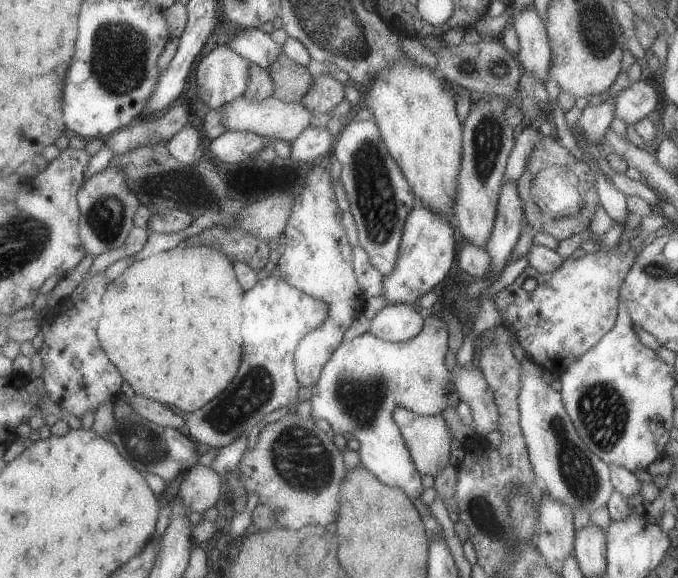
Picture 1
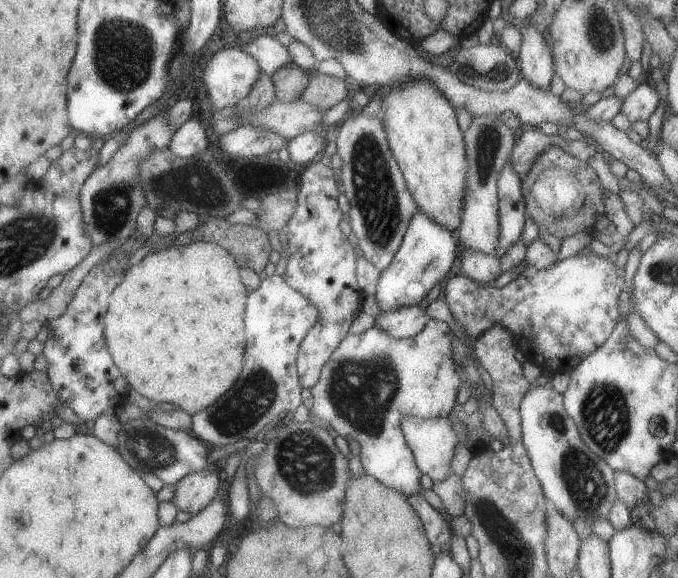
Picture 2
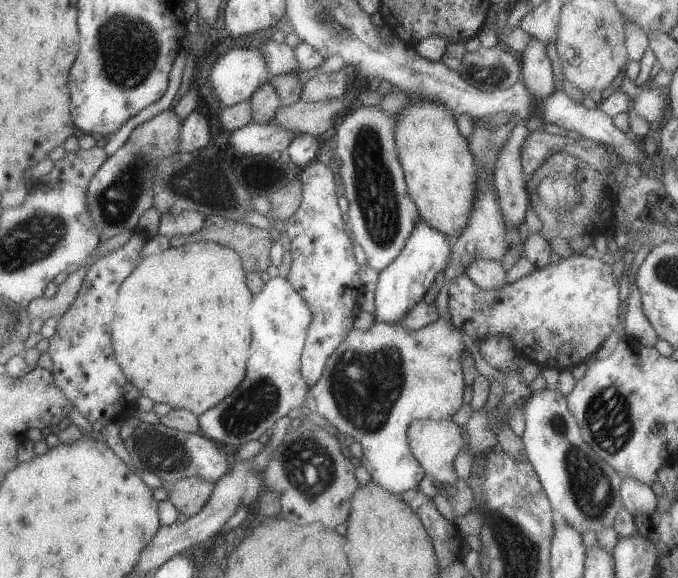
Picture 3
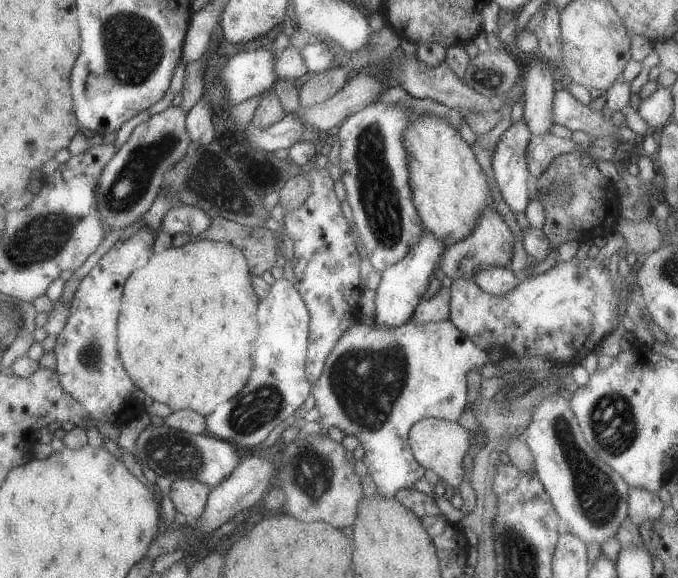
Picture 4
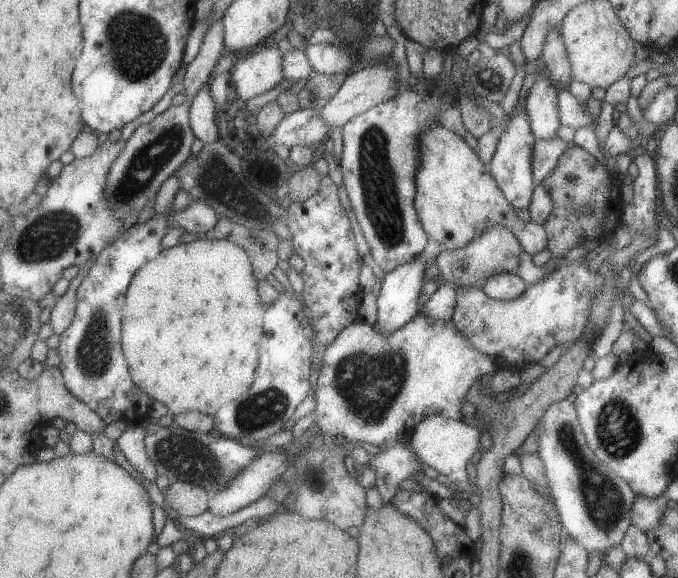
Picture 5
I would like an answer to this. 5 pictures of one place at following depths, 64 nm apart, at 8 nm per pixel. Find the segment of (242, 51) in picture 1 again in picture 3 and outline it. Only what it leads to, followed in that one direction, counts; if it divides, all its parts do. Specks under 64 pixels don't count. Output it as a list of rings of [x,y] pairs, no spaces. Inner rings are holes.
[[[274,40],[262,44],[260,48],[260,54],[264,56],[266,64],[268,64],[268,72],[273,76],[280,76],[281,74],[288,74],[288,72],[294,72],[294,74],[300,74],[302,68],[296,60],[296,54],[294,54],[294,48],[284,43],[277,43]]]

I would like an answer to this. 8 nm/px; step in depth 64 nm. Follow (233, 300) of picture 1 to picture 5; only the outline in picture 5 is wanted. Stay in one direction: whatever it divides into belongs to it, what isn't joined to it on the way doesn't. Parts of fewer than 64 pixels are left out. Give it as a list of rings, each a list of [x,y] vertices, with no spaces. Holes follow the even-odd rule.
[[[203,239],[183,245],[175,245],[168,249],[162,249],[154,260],[148,261],[132,278],[130,286],[126,291],[126,304],[122,309],[122,348],[128,362],[128,368],[134,384],[143,390],[150,398],[162,402],[169,412],[175,416],[184,412],[198,411],[202,414],[214,416],[220,406],[236,400],[244,394],[250,386],[254,376],[257,375],[258,366],[258,342],[262,332],[262,310],[264,304],[258,294],[258,280],[254,276],[254,268],[246,250],[230,240]]]

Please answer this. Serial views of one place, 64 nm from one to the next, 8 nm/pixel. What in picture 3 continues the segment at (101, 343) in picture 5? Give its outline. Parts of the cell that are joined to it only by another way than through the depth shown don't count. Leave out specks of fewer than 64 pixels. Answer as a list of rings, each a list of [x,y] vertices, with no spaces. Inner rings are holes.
[[[138,230],[122,248],[108,252],[106,256],[102,256],[89,266],[76,300],[73,300],[72,306],[58,320],[56,334],[49,338],[50,347],[47,352],[52,358],[51,372],[56,386],[74,404],[74,408],[92,423],[98,420],[106,422],[106,420],[126,419],[138,408],[136,400],[140,390],[126,378],[122,367],[118,364],[110,330],[118,290],[122,282],[142,262],[141,252],[148,241],[146,233]]]

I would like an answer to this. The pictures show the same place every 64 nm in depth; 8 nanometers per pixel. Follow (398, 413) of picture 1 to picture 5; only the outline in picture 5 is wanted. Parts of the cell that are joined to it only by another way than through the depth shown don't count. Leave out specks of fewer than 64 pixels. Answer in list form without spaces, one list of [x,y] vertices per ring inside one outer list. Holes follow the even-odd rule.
[[[440,415],[428,416],[421,420],[412,431],[411,447],[417,458],[424,464],[435,468],[440,474],[448,476],[453,487],[462,495],[474,493],[473,484],[470,483],[466,466],[474,454],[482,449],[480,446],[480,436],[482,432],[462,420],[452,420]]]

